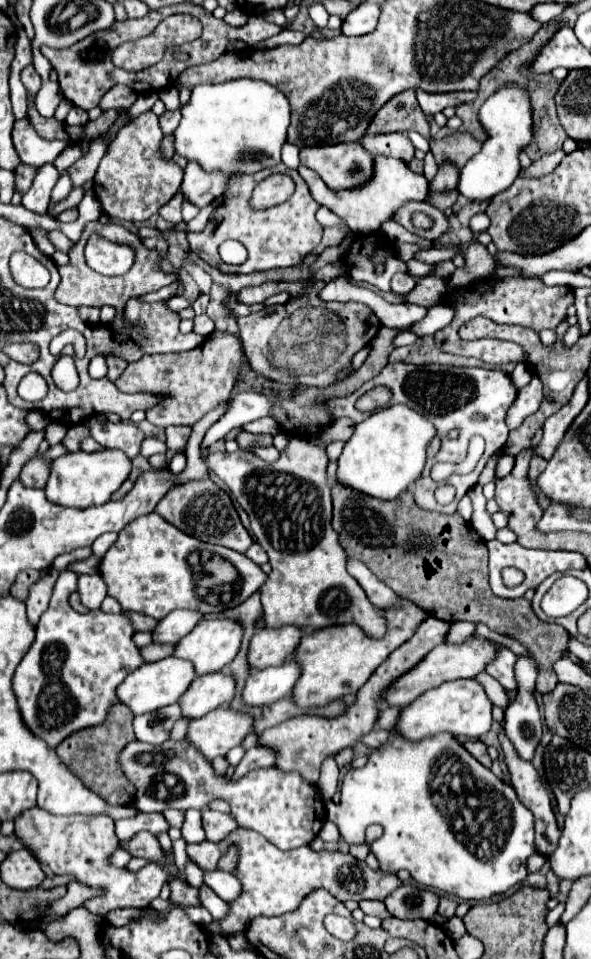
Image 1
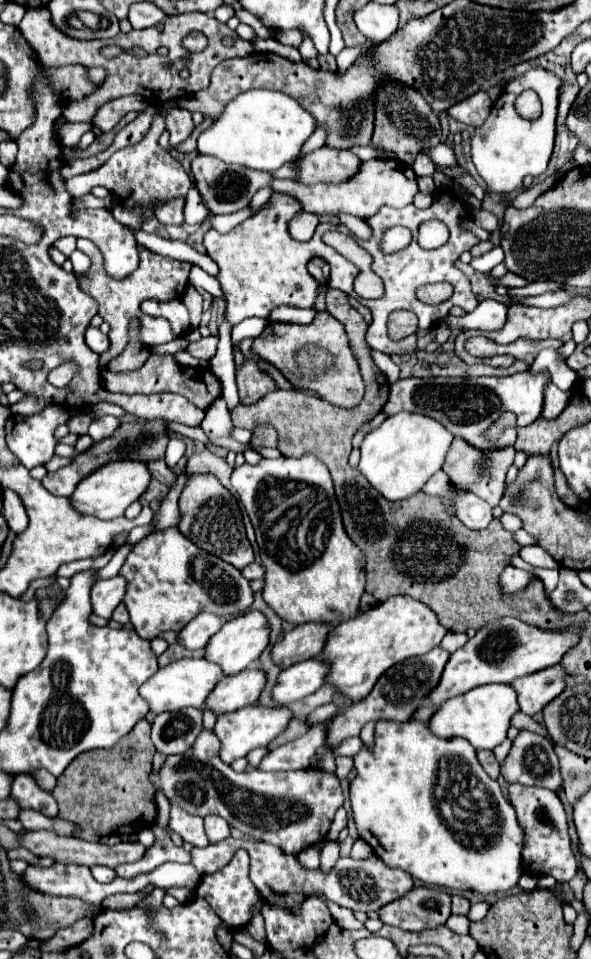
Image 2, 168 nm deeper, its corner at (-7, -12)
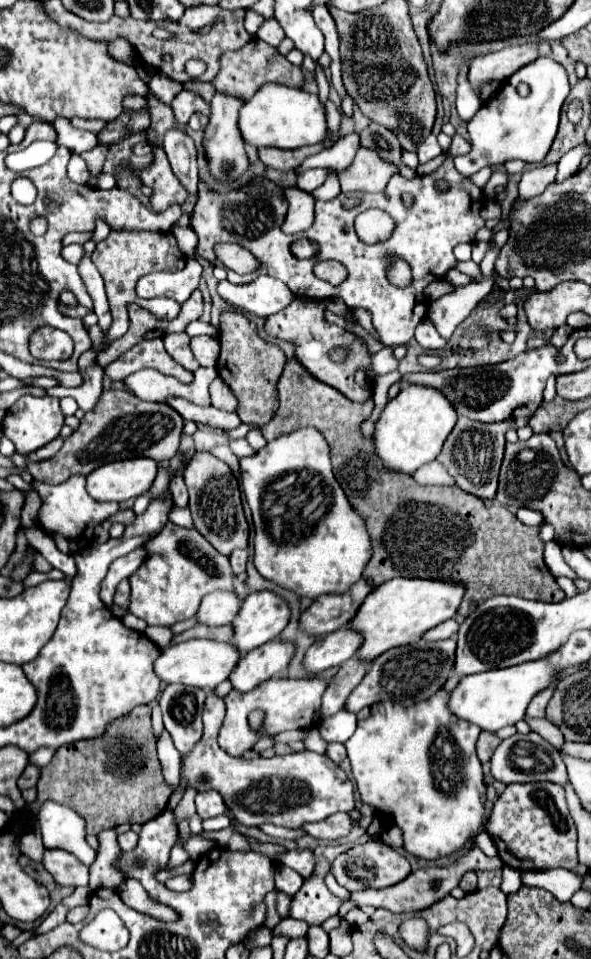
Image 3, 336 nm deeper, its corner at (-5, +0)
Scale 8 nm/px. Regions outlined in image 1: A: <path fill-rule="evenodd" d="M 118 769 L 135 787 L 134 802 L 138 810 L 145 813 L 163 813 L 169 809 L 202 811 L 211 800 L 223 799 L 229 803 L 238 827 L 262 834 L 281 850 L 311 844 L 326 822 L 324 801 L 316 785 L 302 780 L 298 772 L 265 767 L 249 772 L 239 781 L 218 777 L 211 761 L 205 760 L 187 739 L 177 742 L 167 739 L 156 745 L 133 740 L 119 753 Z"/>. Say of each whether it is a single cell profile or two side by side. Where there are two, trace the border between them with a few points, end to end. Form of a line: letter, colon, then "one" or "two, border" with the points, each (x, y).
A: one

